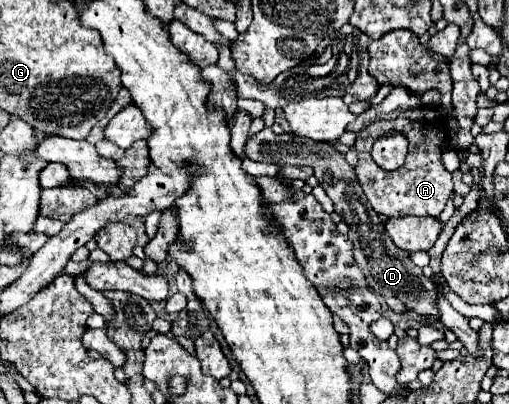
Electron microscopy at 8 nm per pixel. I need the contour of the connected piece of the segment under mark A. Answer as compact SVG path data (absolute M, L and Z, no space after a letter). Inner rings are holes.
M415 107L413 111L407 111L403 117L393 119L393 121L381 121L381 123L369 123L363 131L357 133L355 149L359 153L359 163L355 167L357 179L361 183L361 189L371 203L371 207L385 217L407 217L407 215L431 215L439 217L443 211L447 199L453 193L453 181L451 173L443 167L441 153L445 149L445 131L419 131L421 127L427 127L427 123L433 119L431 113L423 113L423 107ZM387 129L397 129L407 135L409 139L409 153L397 171L383 171L381 167L375 165L371 159L371 145L379 135L389 133Z

